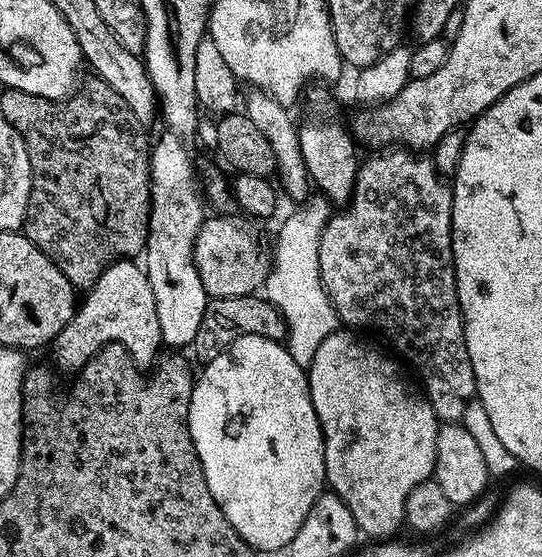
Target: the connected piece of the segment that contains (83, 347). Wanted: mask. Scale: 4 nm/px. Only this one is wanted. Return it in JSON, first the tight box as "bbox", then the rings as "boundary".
{"bbox":[49,261,163,372],"boundary":[[[133,261],[109,263],[86,291],[87,299],[84,302],[82,299],[75,315],[51,342],[49,351],[55,357],[54,365],[60,371],[78,372],[98,350],[110,346],[112,342],[121,343],[140,367],[150,367],[158,359],[163,337],[161,324],[157,324],[157,300],[153,300],[153,288],[147,279],[146,269]]]}

